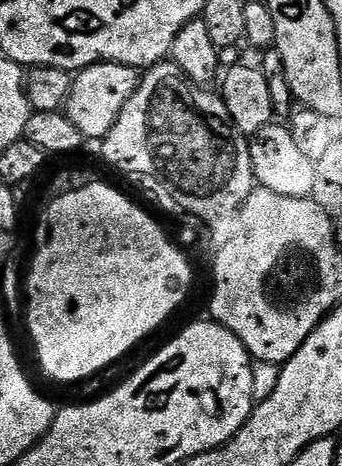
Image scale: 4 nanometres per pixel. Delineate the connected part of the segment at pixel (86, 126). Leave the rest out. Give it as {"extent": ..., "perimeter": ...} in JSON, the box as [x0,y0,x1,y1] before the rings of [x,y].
{"extent":[66,62,139,139],"perimeter":[[[97,62],[77,71],[70,83],[70,95],[66,97],[66,118],[72,120],[76,128],[80,128],[83,139],[106,138],[116,124],[124,104],[128,104],[128,100],[136,92],[139,77],[139,71],[135,67],[125,66],[119,62]]]}

